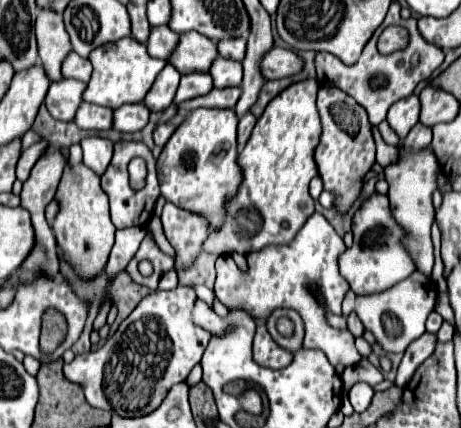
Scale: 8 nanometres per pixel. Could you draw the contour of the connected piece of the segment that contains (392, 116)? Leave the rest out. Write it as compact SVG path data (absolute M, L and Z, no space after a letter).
M411 94L405 100L399 100L389 108L387 122L397 132L397 136L403 140L409 134L409 130L419 122L419 114L421 114L419 96Z

